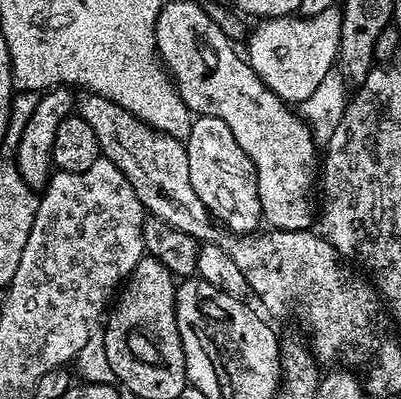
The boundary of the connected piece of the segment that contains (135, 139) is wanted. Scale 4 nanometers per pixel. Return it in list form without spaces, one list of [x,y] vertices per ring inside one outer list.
[[[86,93],[84,97],[78,101],[77,114],[92,126],[100,155],[125,175],[144,211],[195,240],[215,243],[225,250],[237,262],[237,270],[245,274],[248,289],[263,303],[262,311],[268,317],[292,312],[307,323],[309,331],[315,332],[313,351],[320,365],[331,366],[327,364],[333,363],[346,348],[361,343],[370,332],[378,330],[381,297],[374,283],[366,275],[354,276],[339,252],[318,231],[263,230],[238,235],[218,229],[193,189],[187,147],[182,141],[149,127],[104,96]]]

